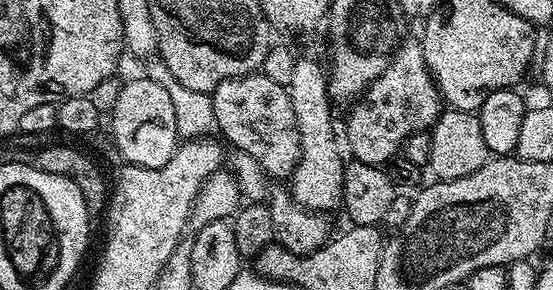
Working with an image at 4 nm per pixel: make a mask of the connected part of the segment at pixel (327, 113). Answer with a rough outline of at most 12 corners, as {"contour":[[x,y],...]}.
{"contour":[[298,58],[288,85],[301,156],[288,193],[307,211],[342,206],[346,160],[327,71]]}

